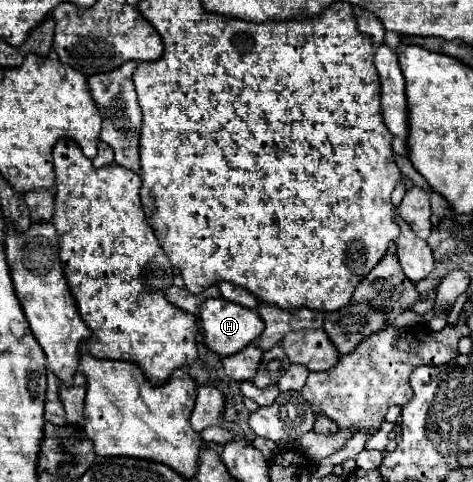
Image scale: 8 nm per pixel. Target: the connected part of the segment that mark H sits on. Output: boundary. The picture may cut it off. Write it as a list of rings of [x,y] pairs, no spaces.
[[[207,299],[201,305],[199,311],[199,319],[201,319],[201,331],[203,331],[203,341],[205,345],[217,353],[219,357],[229,357],[239,353],[241,349],[245,349],[253,339],[257,339],[263,333],[263,321],[259,317],[259,313],[255,309],[247,309],[243,305],[231,303],[227,299]]]

